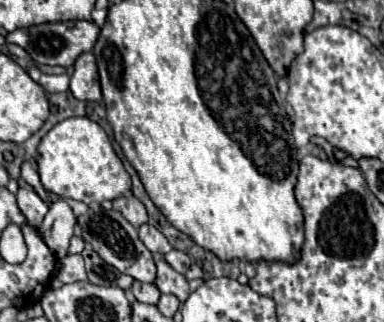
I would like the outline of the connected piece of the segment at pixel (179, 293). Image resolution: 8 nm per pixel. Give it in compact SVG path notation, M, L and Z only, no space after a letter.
M162 257L156 259L156 281L154 285L162 291L162 293L172 293L176 295L180 301L186 301L188 297L188 281L184 275L180 275L178 271L170 269L170 265L166 265L166 261L162 261Z

